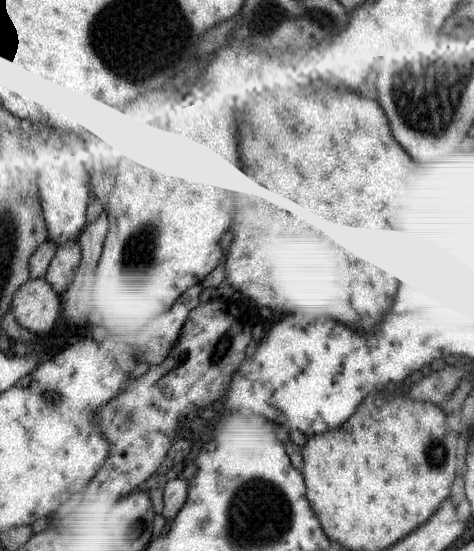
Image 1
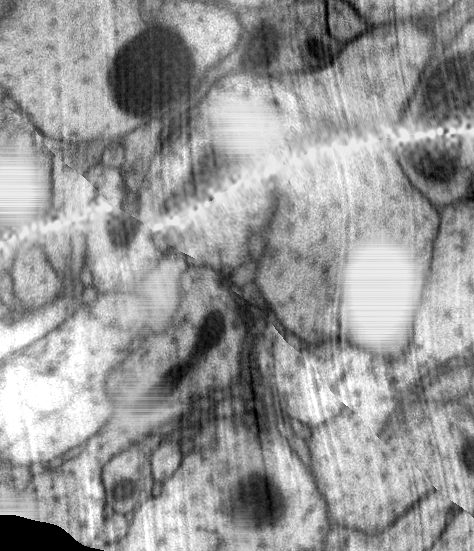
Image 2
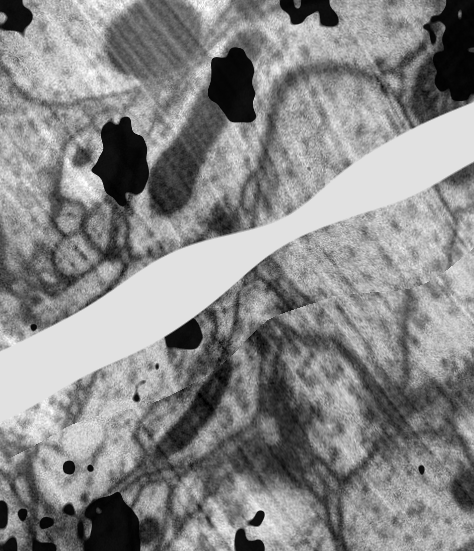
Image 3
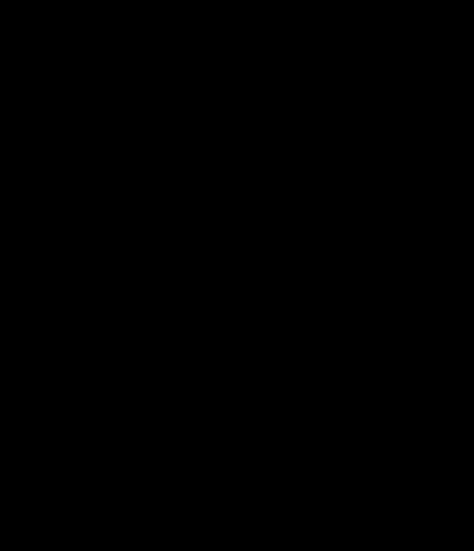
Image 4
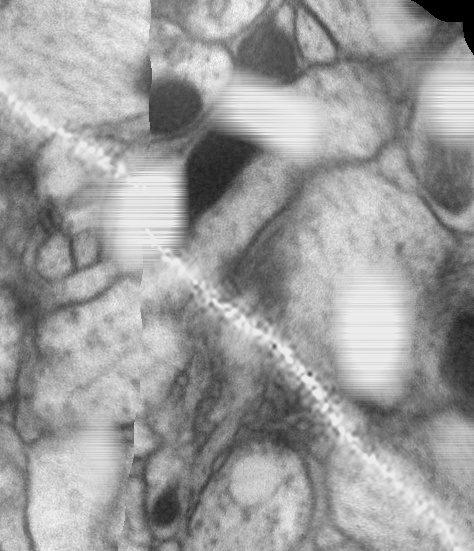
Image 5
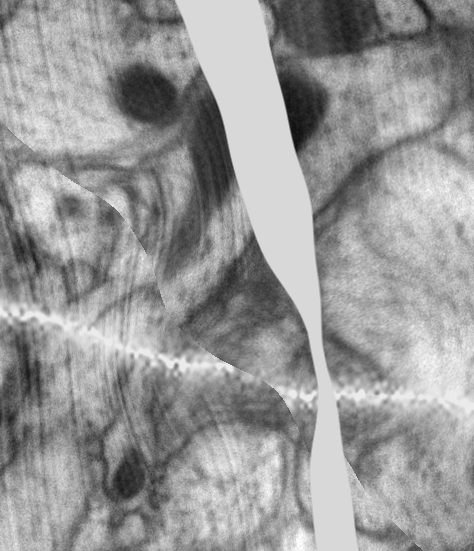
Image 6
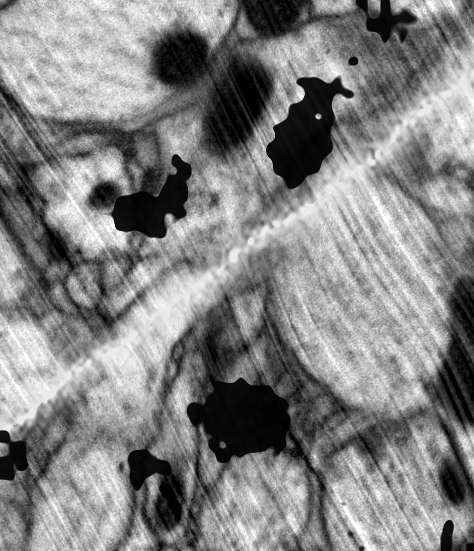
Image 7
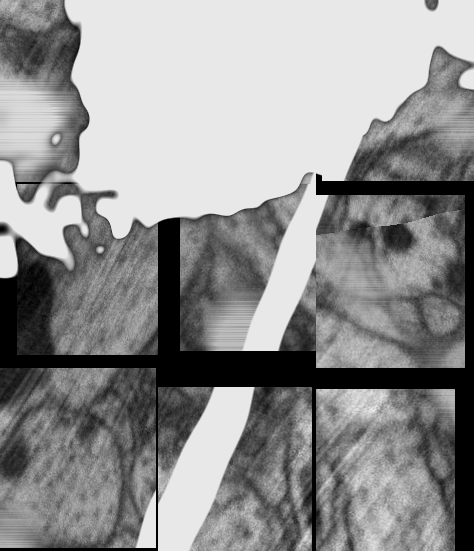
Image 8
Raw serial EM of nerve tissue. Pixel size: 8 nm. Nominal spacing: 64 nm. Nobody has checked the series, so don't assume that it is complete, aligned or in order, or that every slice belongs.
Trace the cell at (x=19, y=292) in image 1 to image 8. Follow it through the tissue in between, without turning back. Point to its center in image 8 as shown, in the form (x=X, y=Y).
(x=441, y=315)

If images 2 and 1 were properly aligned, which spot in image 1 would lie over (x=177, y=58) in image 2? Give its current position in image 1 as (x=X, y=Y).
(x=177, y=26)

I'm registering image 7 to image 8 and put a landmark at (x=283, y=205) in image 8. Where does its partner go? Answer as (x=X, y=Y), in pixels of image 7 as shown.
(x=229, y=220)

